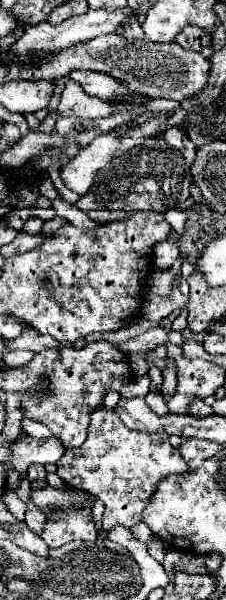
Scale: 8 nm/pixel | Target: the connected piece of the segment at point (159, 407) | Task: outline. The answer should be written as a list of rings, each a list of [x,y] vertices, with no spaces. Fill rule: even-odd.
[[[150,392],[146,395],[145,401],[149,406],[153,406],[152,411],[157,413],[158,415],[166,415],[168,414],[168,408],[166,406],[166,402],[162,397],[160,392]]]

